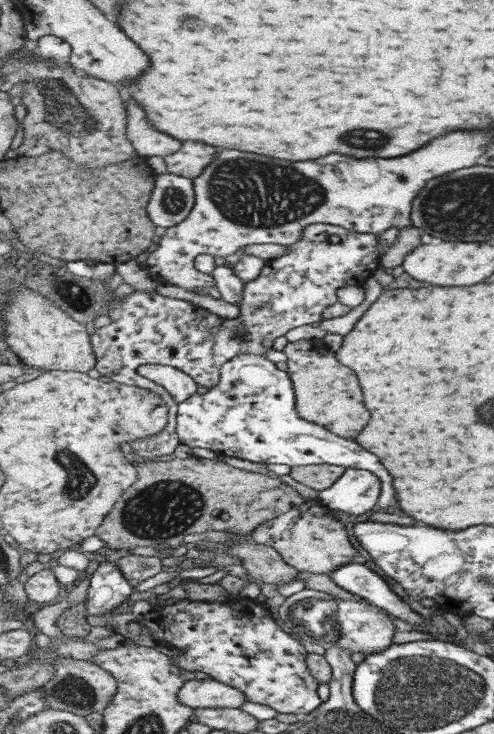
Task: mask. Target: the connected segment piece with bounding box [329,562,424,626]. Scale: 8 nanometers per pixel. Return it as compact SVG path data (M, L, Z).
M350 562L329 576L341 589L369 601L389 615L407 621L411 626L424 626L423 616L415 612L411 604L407 604L401 596L397 596L387 580L383 580L383 576L379 576L371 568Z

